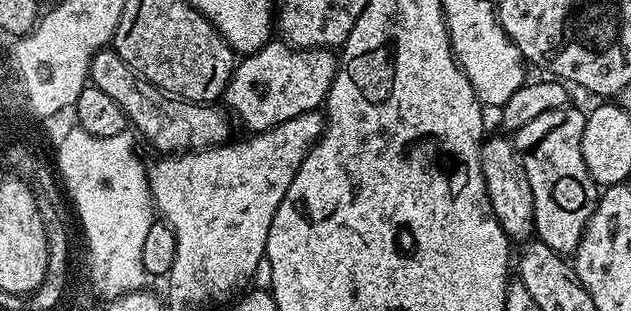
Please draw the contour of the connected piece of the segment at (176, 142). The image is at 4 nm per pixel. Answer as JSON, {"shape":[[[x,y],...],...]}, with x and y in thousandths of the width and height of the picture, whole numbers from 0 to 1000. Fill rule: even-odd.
{"shape":[[[160,158],[147,180],[147,190],[143,196],[139,264],[149,280],[163,286],[163,299],[170,299],[170,312],[181,318],[182,338],[189,338],[198,357],[200,386],[209,405],[211,395],[217,405],[219,424],[216,421],[216,431],[219,437],[223,431],[246,482],[255,486],[249,492],[254,492],[257,502],[292,492],[307,479],[347,473],[353,460],[365,457],[365,373],[349,341],[326,338],[323,331],[298,331],[293,318],[282,318],[268,305],[263,293],[252,289],[244,267],[233,260],[214,222],[208,222],[208,209],[201,209],[201,196],[195,196],[195,183],[189,183],[184,164],[177,158]]]}

